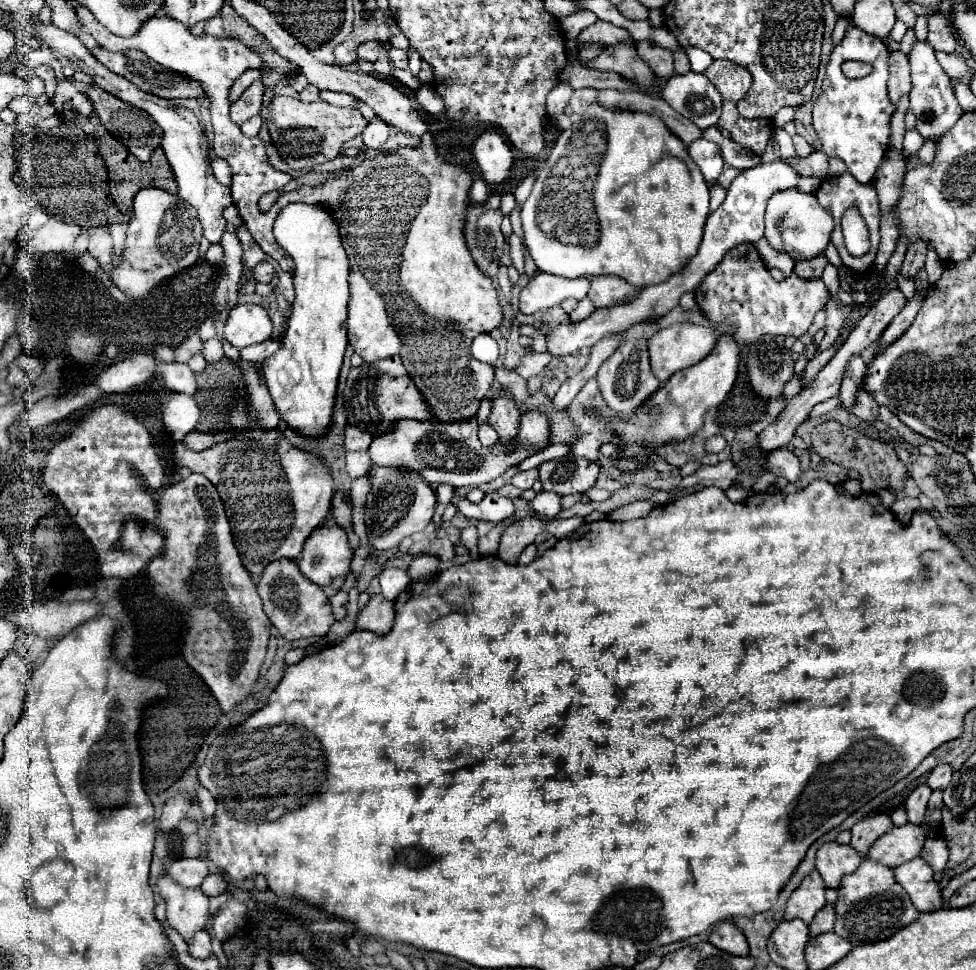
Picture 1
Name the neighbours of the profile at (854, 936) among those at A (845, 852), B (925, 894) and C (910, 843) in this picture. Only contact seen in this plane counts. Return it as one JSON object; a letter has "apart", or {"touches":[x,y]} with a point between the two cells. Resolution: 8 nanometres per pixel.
{"A":{"touches":[849,873]},"B":{"touches":[905,891]},"C":{"touches":[879,862]}}

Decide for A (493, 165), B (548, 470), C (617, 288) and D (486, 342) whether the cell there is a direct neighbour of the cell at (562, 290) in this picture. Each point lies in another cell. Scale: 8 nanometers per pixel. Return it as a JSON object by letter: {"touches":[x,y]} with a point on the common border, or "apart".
{"A":"apart","B":"apart","C":{"touches":[589,287]},"D":"apart"}

